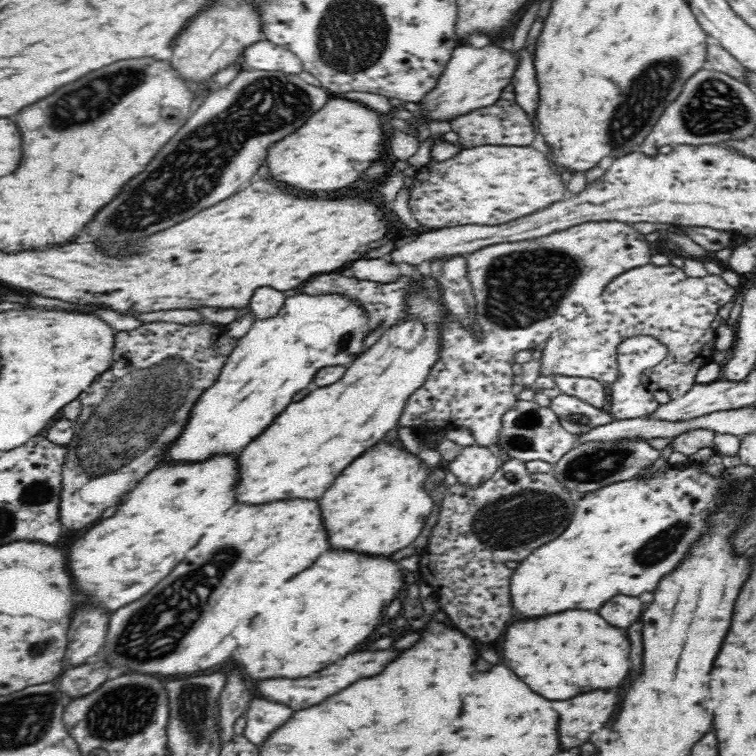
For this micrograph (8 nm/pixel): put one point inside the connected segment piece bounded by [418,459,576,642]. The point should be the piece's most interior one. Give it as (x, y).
(482, 534)

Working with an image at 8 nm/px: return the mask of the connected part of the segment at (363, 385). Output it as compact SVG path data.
M431 274L422 275L420 280L410 283L405 290L405 315L390 325L354 362L347 365L344 376L337 383L326 388L318 387L300 402L292 402L274 418L270 428L266 428L258 440L250 442L242 450L242 482L238 486L238 500L260 504L286 496L320 498L354 458L395 432L410 396L422 388L434 364L442 356L442 328L448 312L440 282L434 280Z

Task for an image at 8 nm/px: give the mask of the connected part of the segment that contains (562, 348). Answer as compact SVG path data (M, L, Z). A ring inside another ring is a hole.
M648 263L639 268L632 268L627 272L624 272L622 275L618 276L616 279L612 280L608 283L602 291L602 294L596 298L596 301L591 303L591 305L585 309L582 314L579 314L576 319L571 320L570 322L563 324L556 331L552 331L551 335L545 342L542 344L542 374L546 375L564 375L564 376L579 376L582 378L593 378L598 382L603 383L605 386L609 386L614 384L616 380L618 380L619 364L617 361L617 346L624 340L636 335L650 335L654 338L658 339L661 343L666 344L668 346L668 356L657 364L654 367L647 368L642 370L639 374L639 382L642 383L642 386L653 393L656 390L665 390L670 393L672 399L677 399L678 397L684 396L686 392L690 390L696 384L696 375L698 374L698 370L702 368L702 366L706 366L706 364L712 361L712 356L714 356L714 352L716 352L716 339L718 335L716 334L716 329L712 327L712 322L716 320L719 315L718 312L726 306L726 304L730 304L735 298L735 295L739 291L738 288L730 287L722 276L716 276L716 274L708 274L702 278L695 278L694 276L688 276L688 274L683 270L683 268L677 268L673 263L665 264L665 266L657 266L657 264Z

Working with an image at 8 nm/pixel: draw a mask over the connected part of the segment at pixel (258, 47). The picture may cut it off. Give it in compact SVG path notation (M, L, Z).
M260 39L255 43L249 44L250 48L244 47L241 60L246 62L248 68L256 70L282 70L282 72L302 72L303 64L298 55L274 44L266 39Z

